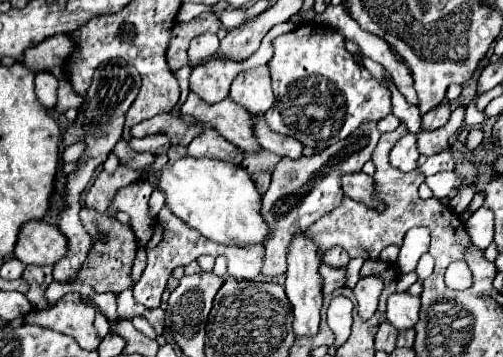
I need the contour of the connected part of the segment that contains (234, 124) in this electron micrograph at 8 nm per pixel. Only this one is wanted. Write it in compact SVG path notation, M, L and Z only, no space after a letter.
M189 93L187 101L181 107L181 113L193 115L199 121L215 127L227 141L231 141L249 155L261 151L261 145L257 143L253 131L255 127L253 115L243 107L239 107L237 103L233 103L229 97L215 105L207 105L205 101L199 99L199 95Z

